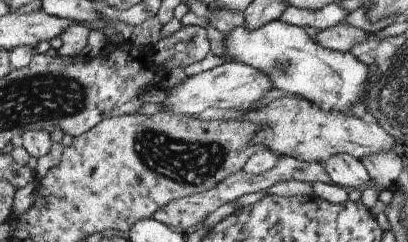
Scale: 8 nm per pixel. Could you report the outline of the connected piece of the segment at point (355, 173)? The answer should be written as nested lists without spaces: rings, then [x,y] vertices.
[[[335,154],[323,163],[333,184],[357,189],[370,180],[365,166],[352,155]]]

